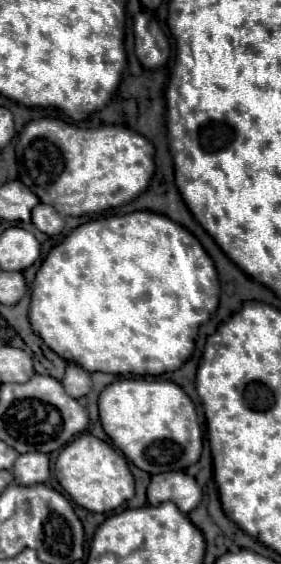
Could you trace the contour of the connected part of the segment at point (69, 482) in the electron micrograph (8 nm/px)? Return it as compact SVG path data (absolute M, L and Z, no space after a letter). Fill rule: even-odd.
M89 432L77 436L61 450L55 466L55 476L63 490L89 512L111 512L131 500L135 494L133 474L125 456L117 448L113 448L105 440L95 438Z

